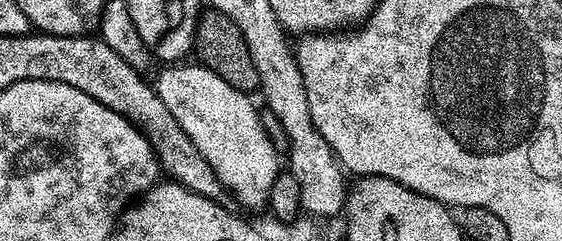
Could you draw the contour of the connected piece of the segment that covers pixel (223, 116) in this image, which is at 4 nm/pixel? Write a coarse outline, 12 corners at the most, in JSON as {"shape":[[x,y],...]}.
{"shape":[[202,66],[153,87],[213,174],[266,201],[280,153],[252,97]]}

